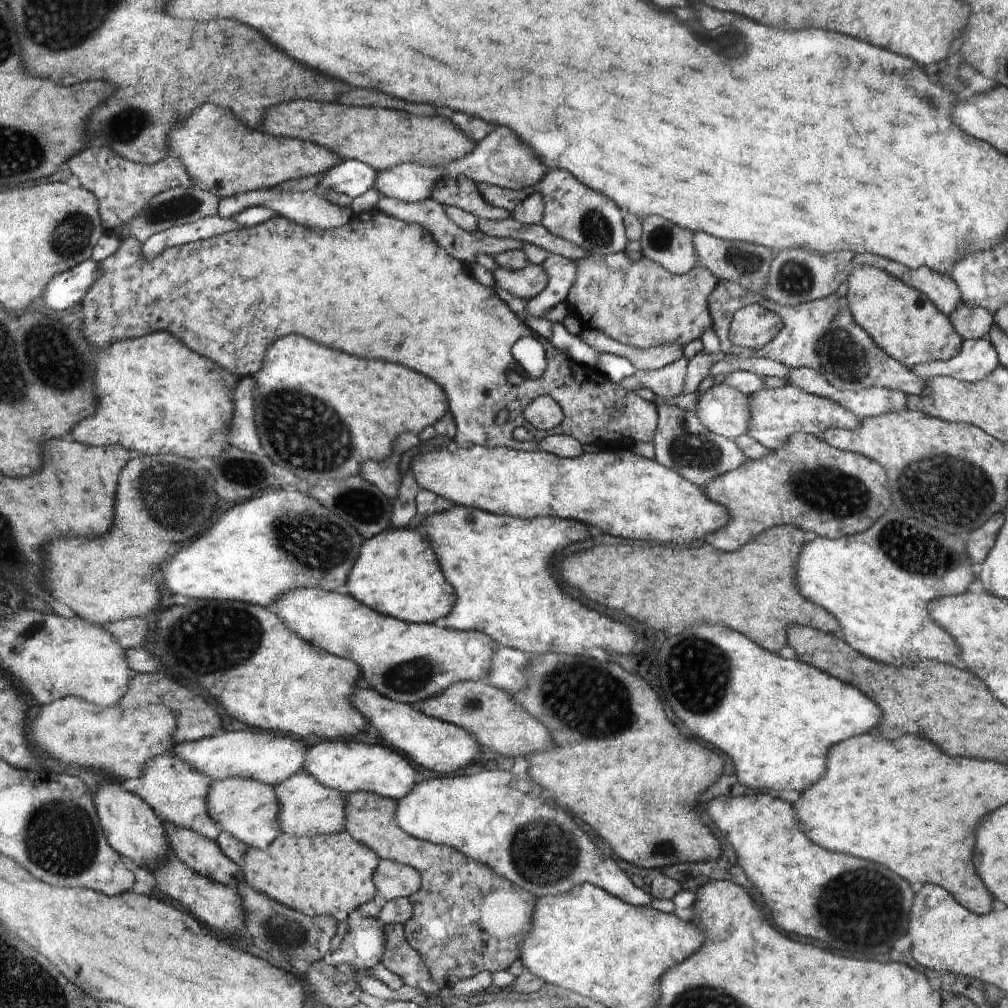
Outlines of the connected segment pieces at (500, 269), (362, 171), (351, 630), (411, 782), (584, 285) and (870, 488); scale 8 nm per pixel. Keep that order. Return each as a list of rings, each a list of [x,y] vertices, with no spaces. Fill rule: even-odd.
[[[495,260],[493,277],[496,285],[527,301],[548,288],[549,277],[541,263],[529,262],[524,268],[512,270]]]
[[[343,159],[320,177],[317,192],[322,194],[322,191],[332,190],[354,199],[373,188],[376,175],[377,171],[362,161]]]
[[[296,589],[282,595],[276,614],[300,638],[313,643],[314,646],[353,660],[361,667],[362,682],[377,690],[380,694],[399,703],[413,706],[424,699],[430,699],[443,693],[452,685],[466,681],[488,682],[488,676],[493,669],[493,656],[498,644],[490,635],[476,631],[459,631],[432,623],[411,623],[405,620],[386,616],[377,610],[358,602],[349,594],[330,592],[324,589]]]
[[[360,740],[320,742],[308,748],[304,771],[313,775],[324,786],[345,794],[366,791],[399,801],[420,784],[424,778],[416,772],[400,752],[381,745],[362,744]]]
[[[625,251],[606,256],[590,255],[575,263],[577,279],[565,301],[578,315],[583,328],[600,331],[619,343],[637,349],[665,344],[676,344],[682,349],[689,342],[700,339],[703,330],[712,327],[708,302],[719,280],[702,264],[697,264],[689,273],[675,275],[644,254],[639,260],[632,261]]]
[[[794,433],[782,449],[771,451],[763,459],[750,459],[740,468],[718,475],[702,488],[714,502],[725,506],[731,521],[710,537],[710,542],[720,550],[740,550],[746,543],[758,538],[766,529],[780,525],[794,525],[803,531],[816,532],[820,537],[837,539],[850,537],[868,530],[892,504],[888,490],[888,472],[874,459],[841,451],[830,446],[824,439],[808,433]]]

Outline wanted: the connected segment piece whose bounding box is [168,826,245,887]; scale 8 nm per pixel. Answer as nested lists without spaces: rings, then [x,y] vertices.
[[[168,826],[168,832],[172,850],[191,869],[226,886],[238,887],[244,882],[243,868],[222,850],[219,841],[202,836],[192,829],[176,827],[170,830]]]

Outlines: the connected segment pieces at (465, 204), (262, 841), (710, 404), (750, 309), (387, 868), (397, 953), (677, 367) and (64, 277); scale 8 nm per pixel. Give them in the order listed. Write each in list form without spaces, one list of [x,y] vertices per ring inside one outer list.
[[[468,177],[442,179],[432,192],[432,200],[442,206],[465,210],[473,217],[501,221],[510,218],[510,213],[503,208],[492,206],[484,200],[476,182]]]
[[[229,778],[216,781],[210,793],[211,814],[225,831],[258,850],[266,850],[282,833],[279,818],[281,804],[272,785],[254,779]]]
[[[726,383],[712,385],[697,402],[695,415],[710,432],[730,440],[749,434],[749,394]]]
[[[754,303],[746,305],[732,315],[729,338],[737,347],[761,349],[781,332],[783,322],[774,311]]]
[[[383,859],[383,865],[378,865],[373,874],[373,881],[379,894],[389,901],[398,897],[409,898],[421,888],[422,879],[421,873],[413,867]]]
[[[385,925],[384,934],[386,944],[381,963],[400,976],[410,988],[421,990],[426,994],[442,993],[440,987],[432,982],[424,959],[408,944],[403,926]]]
[[[683,356],[661,369],[636,371],[617,382],[617,384],[629,391],[648,388],[648,390],[654,392],[654,395],[662,399],[671,399],[683,394],[688,363],[689,360]]]
[[[88,259],[75,269],[56,276],[45,292],[44,304],[54,310],[68,310],[78,306],[103,275],[102,263]]]

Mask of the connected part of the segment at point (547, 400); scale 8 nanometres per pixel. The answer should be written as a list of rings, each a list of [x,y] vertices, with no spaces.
[[[542,395],[524,410],[525,418],[540,431],[551,432],[564,420],[564,411],[550,395]]]

